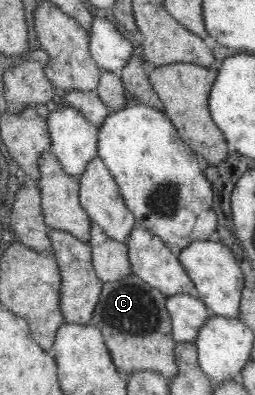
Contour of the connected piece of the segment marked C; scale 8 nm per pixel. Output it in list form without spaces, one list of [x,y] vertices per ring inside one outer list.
[[[135,273],[114,282],[103,282],[91,324],[101,330],[110,358],[121,373],[128,375],[138,370],[150,370],[167,379],[178,374],[178,365],[174,360],[176,343],[172,338],[166,298]]]

